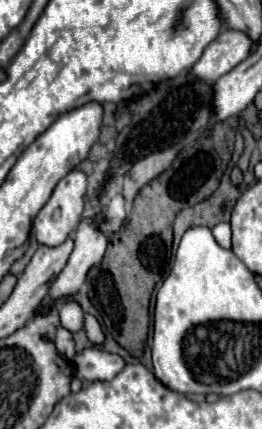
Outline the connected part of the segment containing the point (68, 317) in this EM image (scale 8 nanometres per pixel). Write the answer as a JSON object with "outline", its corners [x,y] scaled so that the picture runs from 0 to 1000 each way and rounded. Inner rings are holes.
{"outline":[[[260,695],[229,713],[229,755],[275,779],[305,774],[321,765],[321,727],[282,695]]]}

